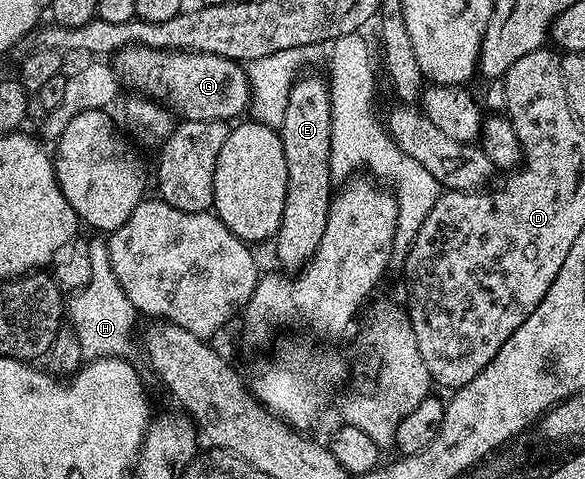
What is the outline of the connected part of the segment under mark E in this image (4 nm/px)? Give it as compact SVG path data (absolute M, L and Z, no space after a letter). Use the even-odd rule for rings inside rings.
M303 75L298 78L287 97L283 124L278 128L286 155L287 186L286 203L283 204L279 232L274 239L276 256L283 269L299 271L307 265L329 219L329 204L332 202L334 183L330 172L330 100L327 81L320 75Z

